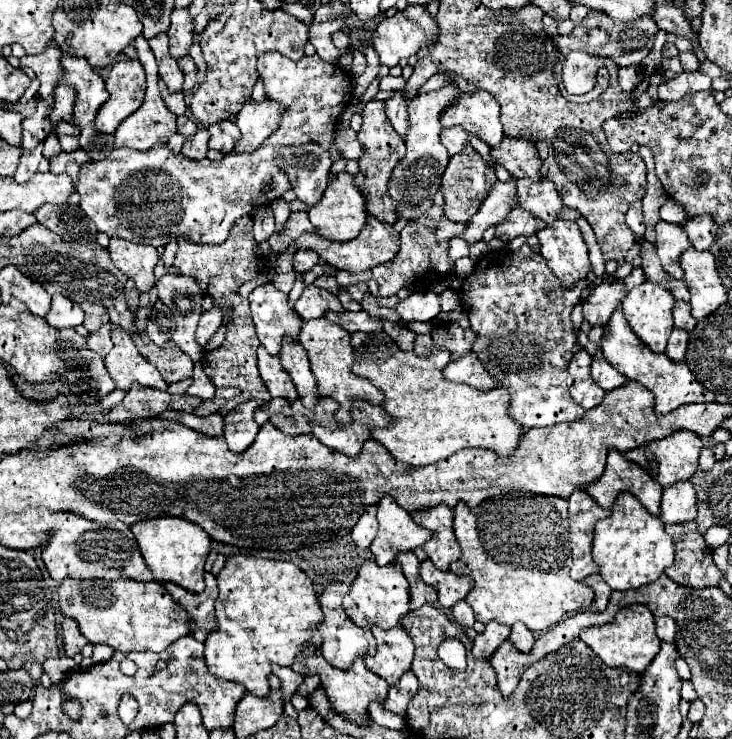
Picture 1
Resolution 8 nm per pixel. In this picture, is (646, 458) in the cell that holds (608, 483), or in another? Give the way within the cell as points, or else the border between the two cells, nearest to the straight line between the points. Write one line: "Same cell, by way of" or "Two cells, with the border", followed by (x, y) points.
Two cells, with the border (622, 452), (622, 455), (628, 461), (636, 463), (652, 479), (655, 479), (663, 490)

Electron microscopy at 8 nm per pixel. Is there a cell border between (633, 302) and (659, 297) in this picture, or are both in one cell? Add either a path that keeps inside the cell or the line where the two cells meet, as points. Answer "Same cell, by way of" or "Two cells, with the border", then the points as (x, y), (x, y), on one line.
Same cell, by way of (661, 301)

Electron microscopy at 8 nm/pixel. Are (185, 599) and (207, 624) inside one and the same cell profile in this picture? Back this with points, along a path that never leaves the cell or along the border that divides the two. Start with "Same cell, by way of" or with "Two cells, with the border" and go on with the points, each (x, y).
Same cell, by way of (205, 624)

